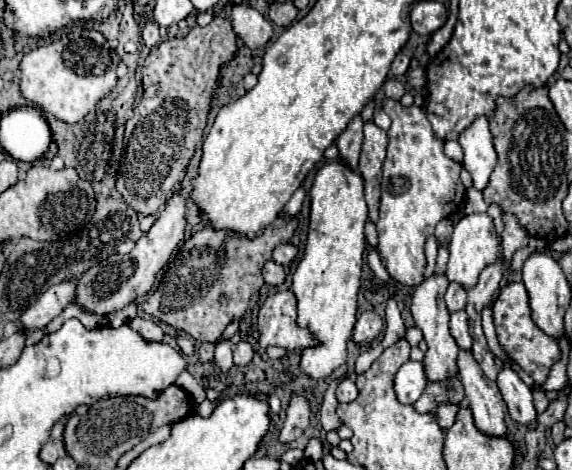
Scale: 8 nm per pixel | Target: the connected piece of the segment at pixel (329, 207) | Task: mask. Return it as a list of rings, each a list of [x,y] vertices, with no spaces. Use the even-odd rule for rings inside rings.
[[[334,160],[324,164],[312,182],[310,188],[310,230],[306,240],[304,256],[292,276],[292,292],[298,300],[298,324],[310,328],[310,332],[320,340],[314,348],[302,350],[300,368],[312,378],[330,376],[346,358],[346,344],[350,340],[350,332],[356,324],[356,300],[360,292],[360,276],[362,276],[362,262],[364,262],[364,224],[368,218],[368,208],[364,200],[364,182],[358,170],[350,168],[344,160]]]

